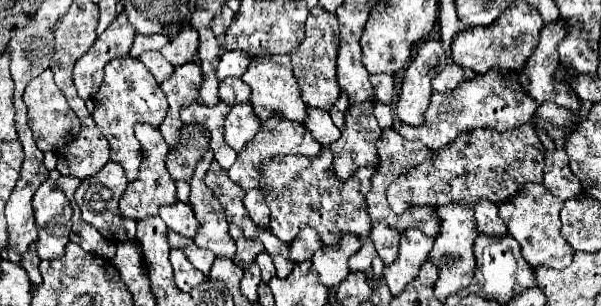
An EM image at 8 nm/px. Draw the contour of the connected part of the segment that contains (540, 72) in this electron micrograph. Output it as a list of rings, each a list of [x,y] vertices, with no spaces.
[[[558,19],[556,23],[545,23],[540,35],[540,43],[530,57],[530,63],[526,63],[524,71],[518,75],[520,85],[526,87],[528,95],[532,95],[538,103],[552,101],[558,105],[568,107],[570,111],[578,111],[582,103],[578,101],[576,93],[570,87],[564,87],[564,83],[554,81],[554,71],[558,65],[558,43],[566,37],[566,23]]]

